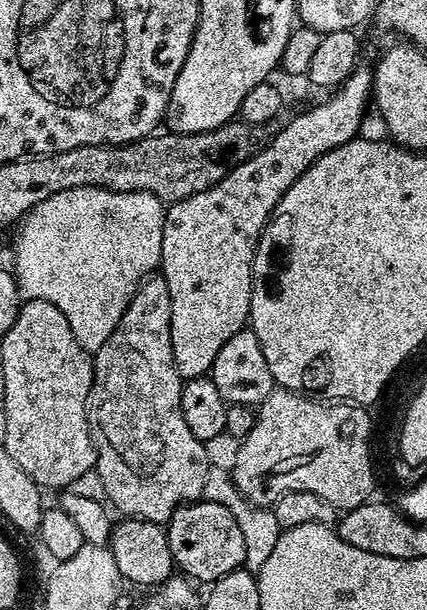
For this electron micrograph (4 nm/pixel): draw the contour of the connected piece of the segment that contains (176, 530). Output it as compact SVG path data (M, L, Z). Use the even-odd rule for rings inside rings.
M205 498L186 503L170 517L167 530L176 570L198 584L211 585L215 580L227 577L227 573L245 566L242 530L231 510L222 503Z

